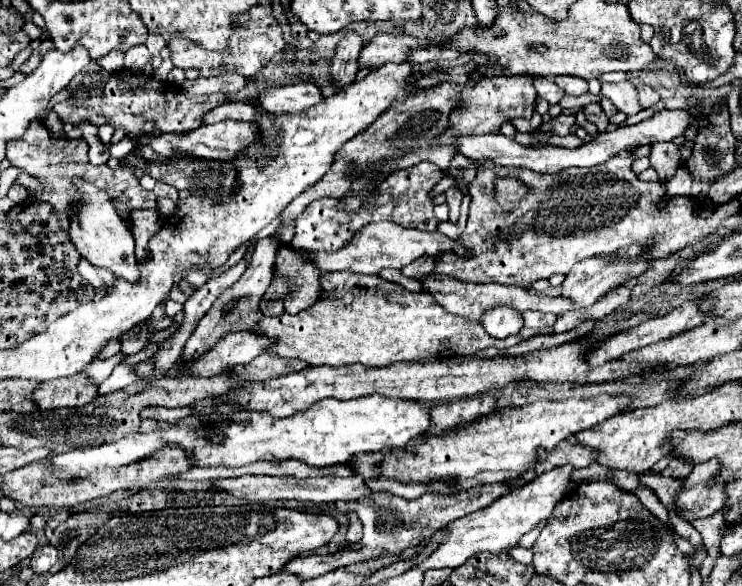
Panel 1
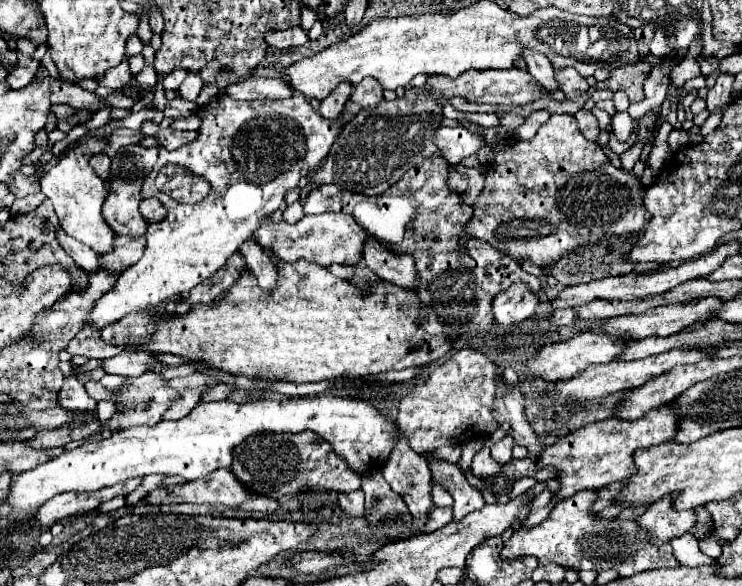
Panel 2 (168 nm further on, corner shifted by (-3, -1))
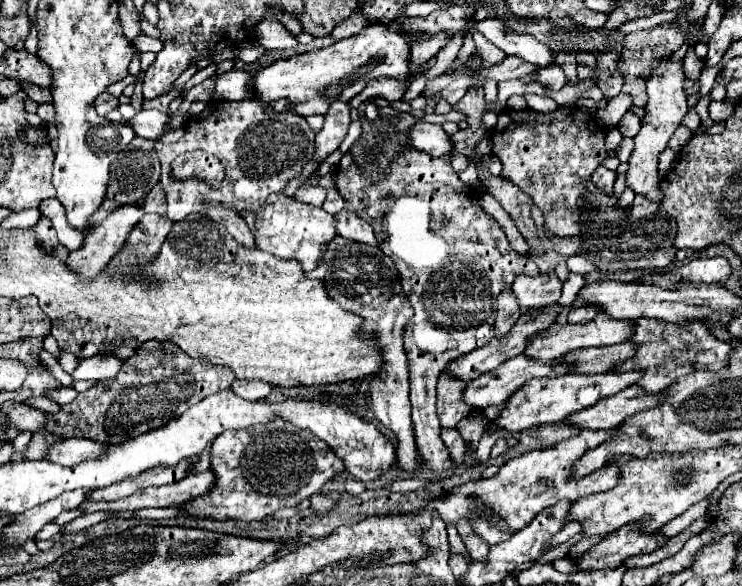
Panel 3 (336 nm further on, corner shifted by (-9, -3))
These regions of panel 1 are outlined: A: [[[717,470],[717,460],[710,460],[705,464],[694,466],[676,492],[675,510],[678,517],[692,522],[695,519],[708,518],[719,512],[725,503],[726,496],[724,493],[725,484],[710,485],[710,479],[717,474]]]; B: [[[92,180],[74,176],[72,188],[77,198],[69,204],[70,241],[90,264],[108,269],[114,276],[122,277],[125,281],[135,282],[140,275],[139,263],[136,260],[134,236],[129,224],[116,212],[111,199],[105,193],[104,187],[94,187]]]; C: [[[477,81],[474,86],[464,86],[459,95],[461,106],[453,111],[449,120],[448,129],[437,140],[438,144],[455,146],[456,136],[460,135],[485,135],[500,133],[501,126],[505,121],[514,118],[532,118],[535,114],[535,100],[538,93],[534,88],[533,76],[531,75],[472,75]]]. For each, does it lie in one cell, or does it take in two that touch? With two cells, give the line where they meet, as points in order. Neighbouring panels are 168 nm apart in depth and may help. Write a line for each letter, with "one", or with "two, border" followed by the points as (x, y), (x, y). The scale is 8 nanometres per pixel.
A: one
B: one
C: one

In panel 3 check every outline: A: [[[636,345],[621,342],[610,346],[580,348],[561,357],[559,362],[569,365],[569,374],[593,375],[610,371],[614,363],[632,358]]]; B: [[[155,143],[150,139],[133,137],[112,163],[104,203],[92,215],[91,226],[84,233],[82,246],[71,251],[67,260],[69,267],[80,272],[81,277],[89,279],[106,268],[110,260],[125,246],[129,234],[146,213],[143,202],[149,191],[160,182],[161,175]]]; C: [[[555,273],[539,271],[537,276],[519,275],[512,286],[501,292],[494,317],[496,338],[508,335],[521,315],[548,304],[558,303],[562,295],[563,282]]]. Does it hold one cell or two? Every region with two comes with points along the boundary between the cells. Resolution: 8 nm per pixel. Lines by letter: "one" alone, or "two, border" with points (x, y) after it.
A: one
B: two, border (142, 205), (138, 203), (123, 203), (111, 211), (99, 223), (91, 225)
C: two, border (511, 287), (513, 297), (521, 314)

